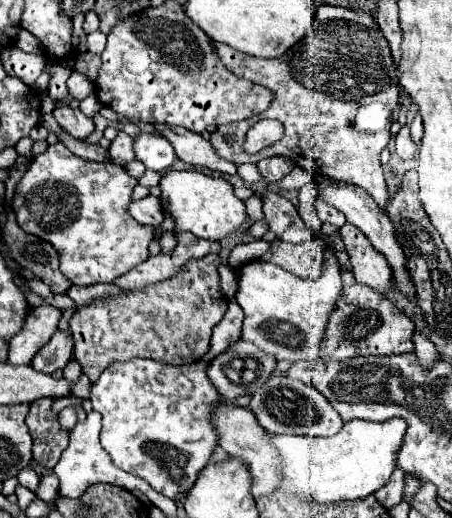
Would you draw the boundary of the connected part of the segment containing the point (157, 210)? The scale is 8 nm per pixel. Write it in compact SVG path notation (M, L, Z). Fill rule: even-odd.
M153 195L141 201L133 201L129 205L129 213L141 225L157 227L163 221L163 205L159 205L159 197L153 197Z

